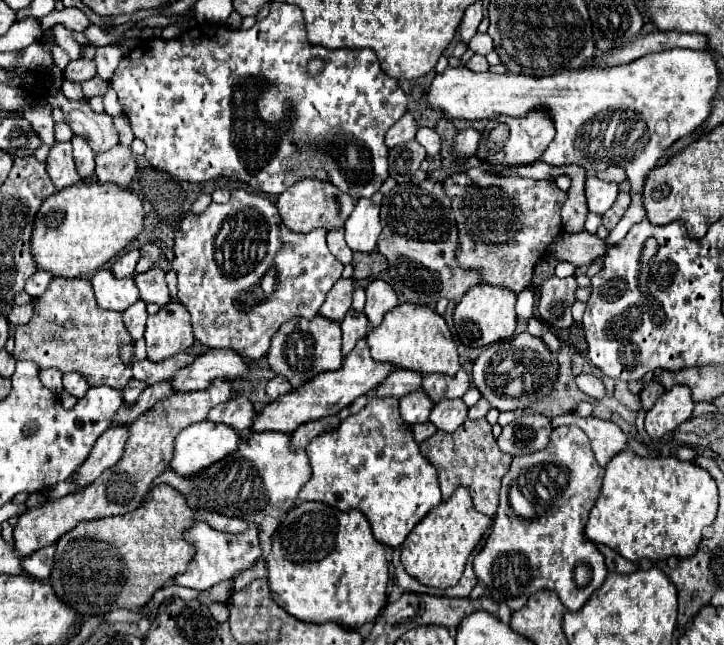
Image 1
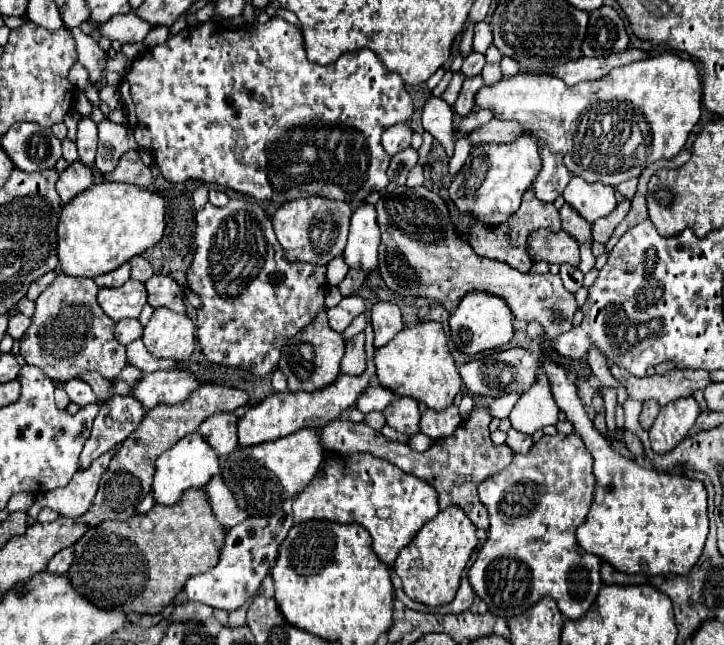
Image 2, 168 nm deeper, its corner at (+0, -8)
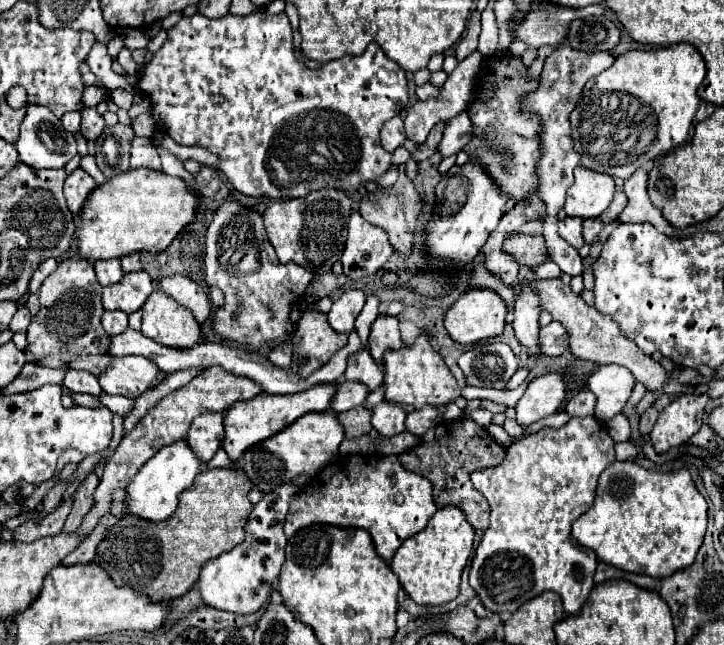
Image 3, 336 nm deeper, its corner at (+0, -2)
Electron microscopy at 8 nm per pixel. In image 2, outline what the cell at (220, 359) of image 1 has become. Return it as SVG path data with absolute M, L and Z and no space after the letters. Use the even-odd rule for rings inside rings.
M158 370L150 374L144 372L134 390L134 398L138 398L146 410L152 410L158 404L184 402L200 384L202 380L194 378L190 370Z

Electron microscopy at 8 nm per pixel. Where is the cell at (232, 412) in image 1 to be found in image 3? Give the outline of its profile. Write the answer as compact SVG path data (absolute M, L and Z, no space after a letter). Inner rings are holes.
M206 412L198 418L194 418L186 442L190 442L190 450L202 460L208 462L216 450L222 446L224 426L222 426L222 414Z

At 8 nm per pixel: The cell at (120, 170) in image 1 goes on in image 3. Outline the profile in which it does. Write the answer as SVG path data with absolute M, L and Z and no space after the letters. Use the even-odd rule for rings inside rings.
M136 136L132 140L132 156L130 156L130 168L152 168L160 170L160 156L156 148L150 144L150 138Z

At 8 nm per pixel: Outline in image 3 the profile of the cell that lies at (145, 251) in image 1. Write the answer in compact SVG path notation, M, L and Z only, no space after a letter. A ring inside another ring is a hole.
M132 252L132 254L122 256L122 258L120 258L120 264L122 264L122 270L124 270L124 272L142 270L142 264L140 264L140 254L138 254L138 252Z

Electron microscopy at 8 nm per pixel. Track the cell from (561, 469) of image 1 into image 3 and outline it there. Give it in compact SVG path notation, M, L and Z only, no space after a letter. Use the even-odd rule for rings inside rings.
M586 416L572 418L562 428L542 428L512 444L500 466L472 472L470 478L474 488L490 504L490 526L484 532L470 566L470 586L482 600L484 608L494 614L516 612L524 602L550 590L562 598L566 614L580 612L594 586L592 576L598 566L598 558L594 552L586 552L574 542L570 528L572 522L594 504L598 478L612 462L616 462L616 454L608 428L594 416Z

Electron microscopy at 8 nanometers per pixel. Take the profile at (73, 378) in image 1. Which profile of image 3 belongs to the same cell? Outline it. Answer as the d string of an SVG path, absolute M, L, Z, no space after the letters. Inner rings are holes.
M68 370L66 372L66 378L64 378L64 386L70 392L92 394L92 396L102 394L102 388L98 384L98 378L92 372L86 372L86 370Z

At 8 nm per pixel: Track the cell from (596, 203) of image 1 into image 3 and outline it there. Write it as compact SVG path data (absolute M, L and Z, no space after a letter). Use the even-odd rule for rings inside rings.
M578 166L576 182L566 192L564 212L566 216L578 216L578 218L594 218L600 216L614 196L614 180L612 176L588 170Z

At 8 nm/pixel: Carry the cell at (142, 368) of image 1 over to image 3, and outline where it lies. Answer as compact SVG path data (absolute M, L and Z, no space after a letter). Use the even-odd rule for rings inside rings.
M82 356L78 360L70 360L68 366L70 368L82 368L82 370L90 370L92 374L102 374L104 370L112 363L114 356Z

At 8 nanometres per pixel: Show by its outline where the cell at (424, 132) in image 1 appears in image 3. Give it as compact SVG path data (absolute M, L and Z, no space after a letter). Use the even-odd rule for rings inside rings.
M474 52L470 54L466 60L462 60L456 70L448 76L448 80L444 82L440 94L436 98L428 98L428 100L418 100L414 106L410 106L406 110L406 118L404 118L404 124L406 124L406 136L416 142L416 144L422 144L428 136L428 132L434 128L434 124L438 122L448 122L450 118L458 116L468 104L470 104L470 98L472 98L472 90L474 90L474 84L478 80L478 74L484 66L484 56L480 52Z

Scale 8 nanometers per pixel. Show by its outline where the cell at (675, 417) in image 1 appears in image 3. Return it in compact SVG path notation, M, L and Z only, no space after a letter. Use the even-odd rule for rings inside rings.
M682 394L672 400L658 416L656 426L650 432L650 442L658 454L668 452L674 446L686 444L692 434L704 424L706 394Z

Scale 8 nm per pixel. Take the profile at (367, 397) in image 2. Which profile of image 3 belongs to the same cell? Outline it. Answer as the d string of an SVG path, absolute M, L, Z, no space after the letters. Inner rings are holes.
M340 382L336 384L336 394L334 394L334 400L330 402L330 408L334 412L344 412L344 410L350 410L354 406L362 406L364 400L368 398L368 390L358 384L358 382Z

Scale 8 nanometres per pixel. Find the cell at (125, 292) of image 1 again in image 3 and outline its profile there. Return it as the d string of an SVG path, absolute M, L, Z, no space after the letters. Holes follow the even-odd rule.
M138 270L138 272L124 274L120 282L104 288L104 296L102 296L104 308L132 314L142 308L142 304L152 294L152 290L154 286L148 272Z

